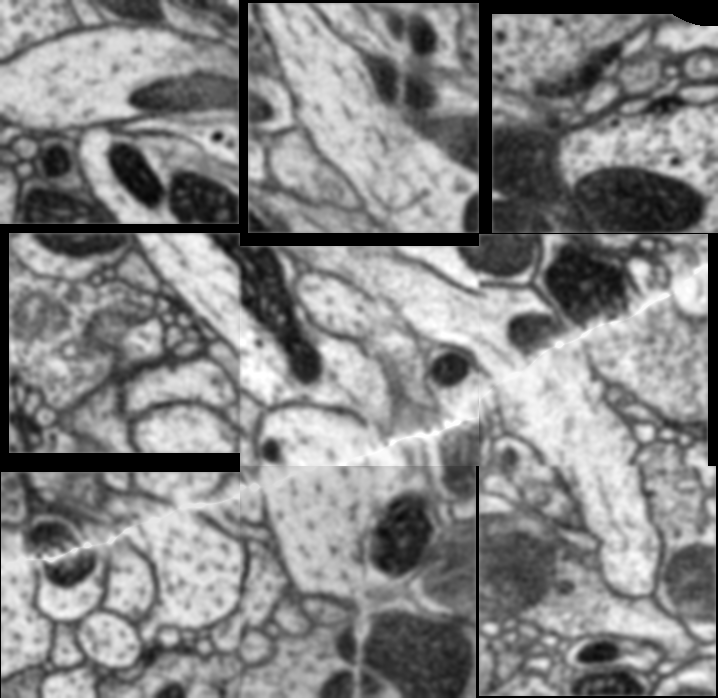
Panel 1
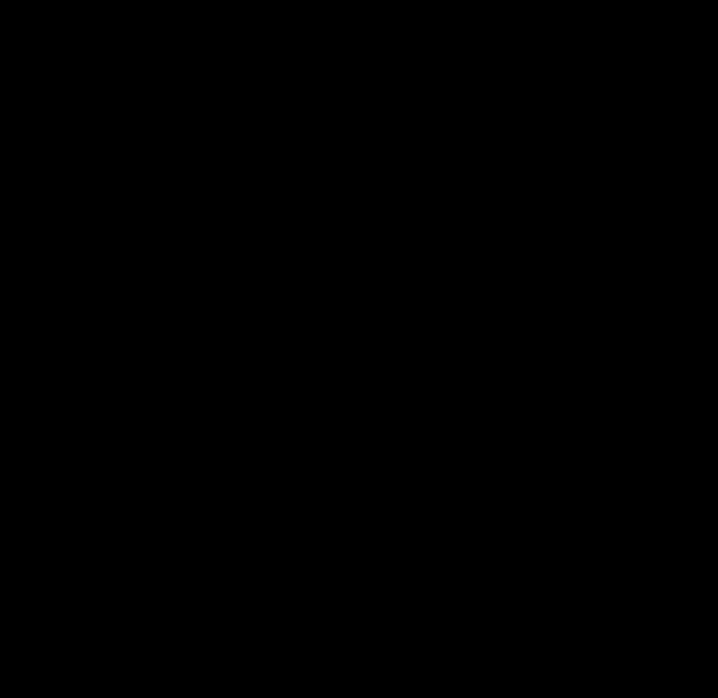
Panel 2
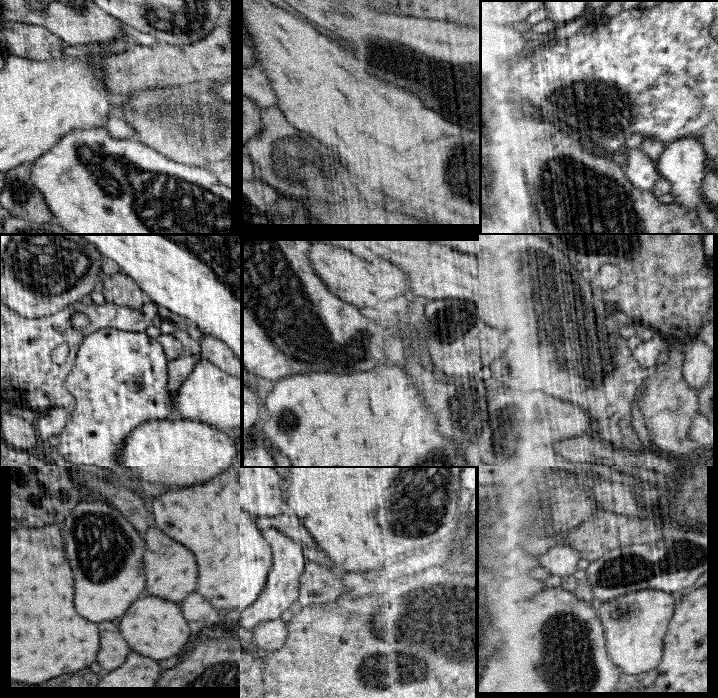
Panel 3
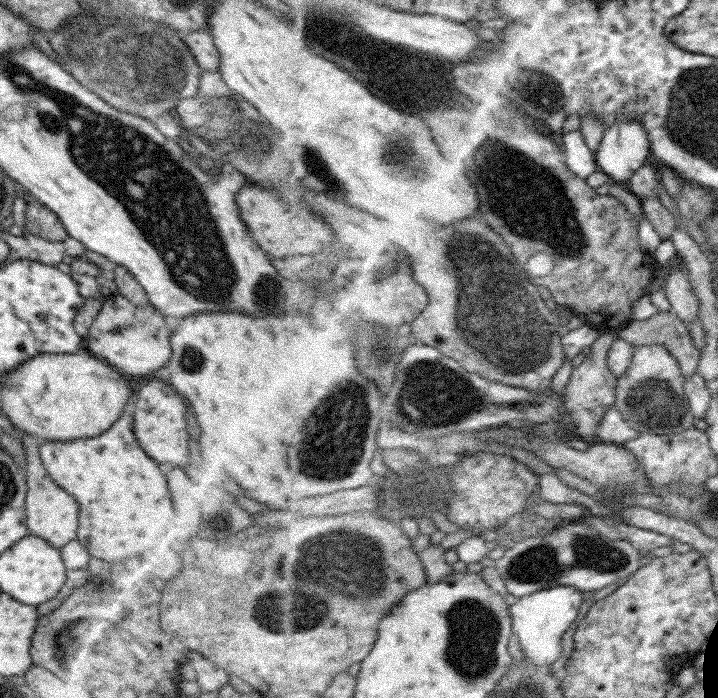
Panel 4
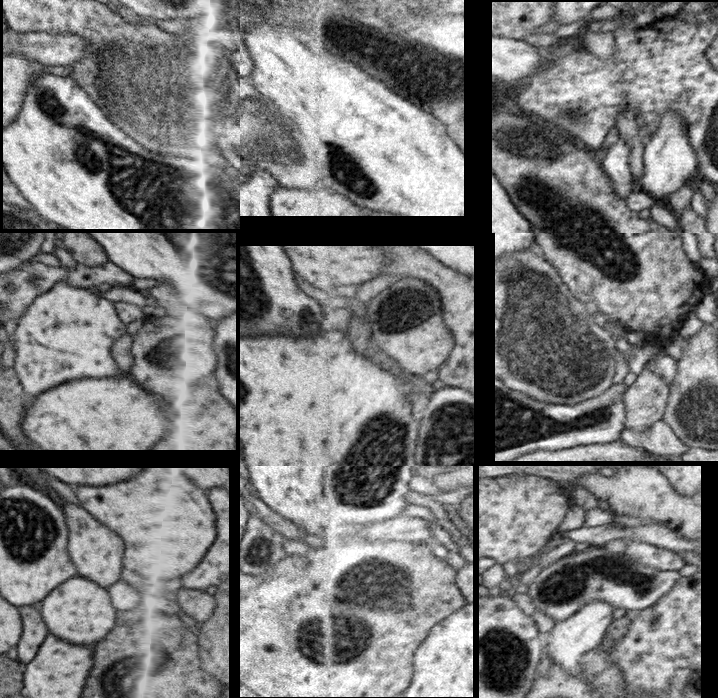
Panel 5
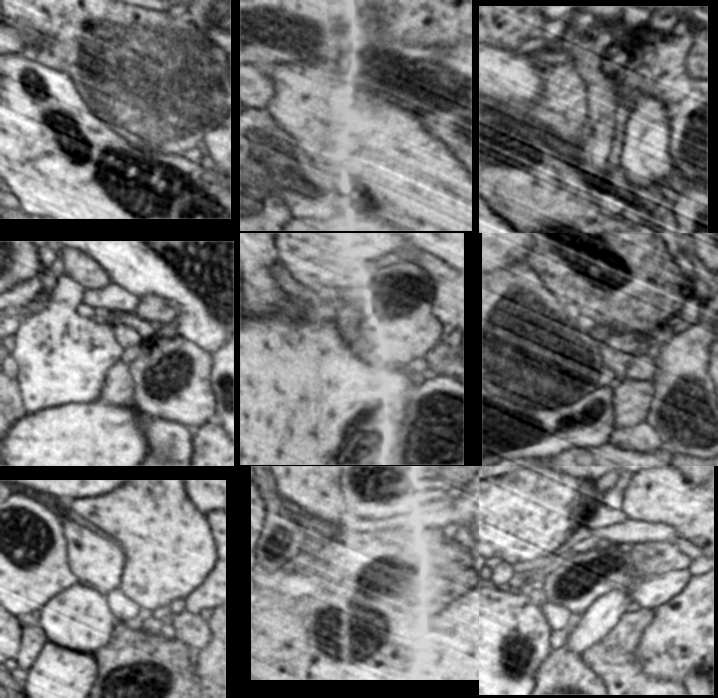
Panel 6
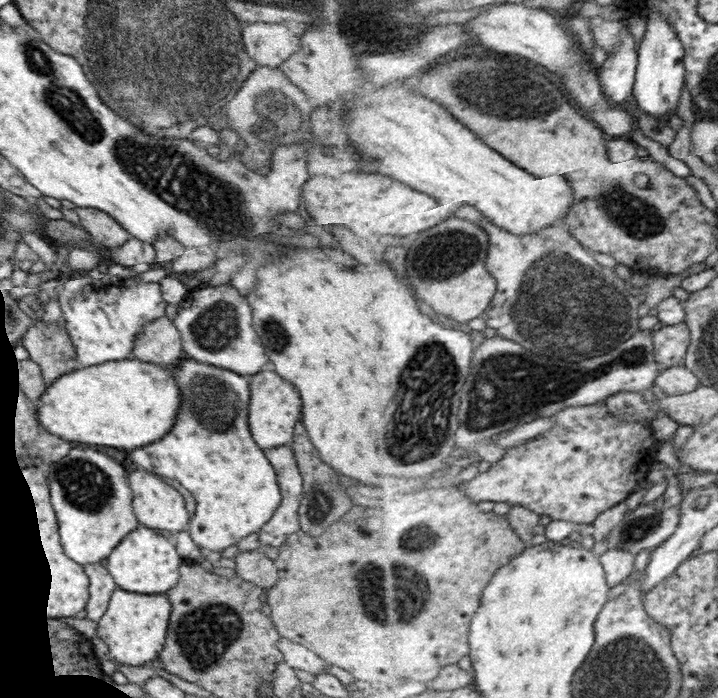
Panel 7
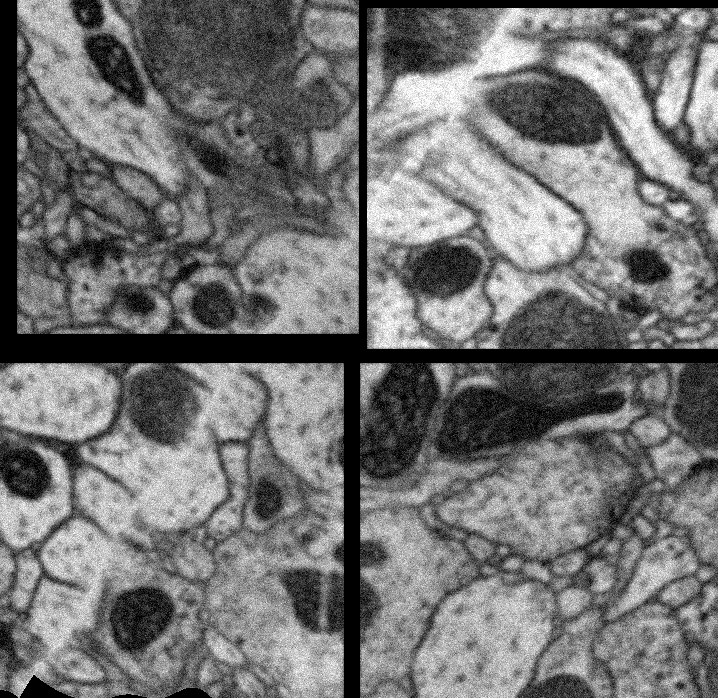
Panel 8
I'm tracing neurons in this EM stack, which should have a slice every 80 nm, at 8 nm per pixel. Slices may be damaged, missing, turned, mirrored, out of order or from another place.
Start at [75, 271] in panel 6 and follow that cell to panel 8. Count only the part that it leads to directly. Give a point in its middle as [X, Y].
[139, 186]

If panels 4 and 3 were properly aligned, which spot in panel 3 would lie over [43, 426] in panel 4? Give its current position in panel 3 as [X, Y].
[154, 478]

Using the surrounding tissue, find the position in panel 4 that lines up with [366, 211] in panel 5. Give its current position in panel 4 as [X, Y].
[340, 213]

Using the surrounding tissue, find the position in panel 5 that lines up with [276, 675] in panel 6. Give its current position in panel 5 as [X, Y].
[259, 677]

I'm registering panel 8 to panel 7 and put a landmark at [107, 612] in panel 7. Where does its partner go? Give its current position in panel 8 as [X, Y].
[31, 602]

